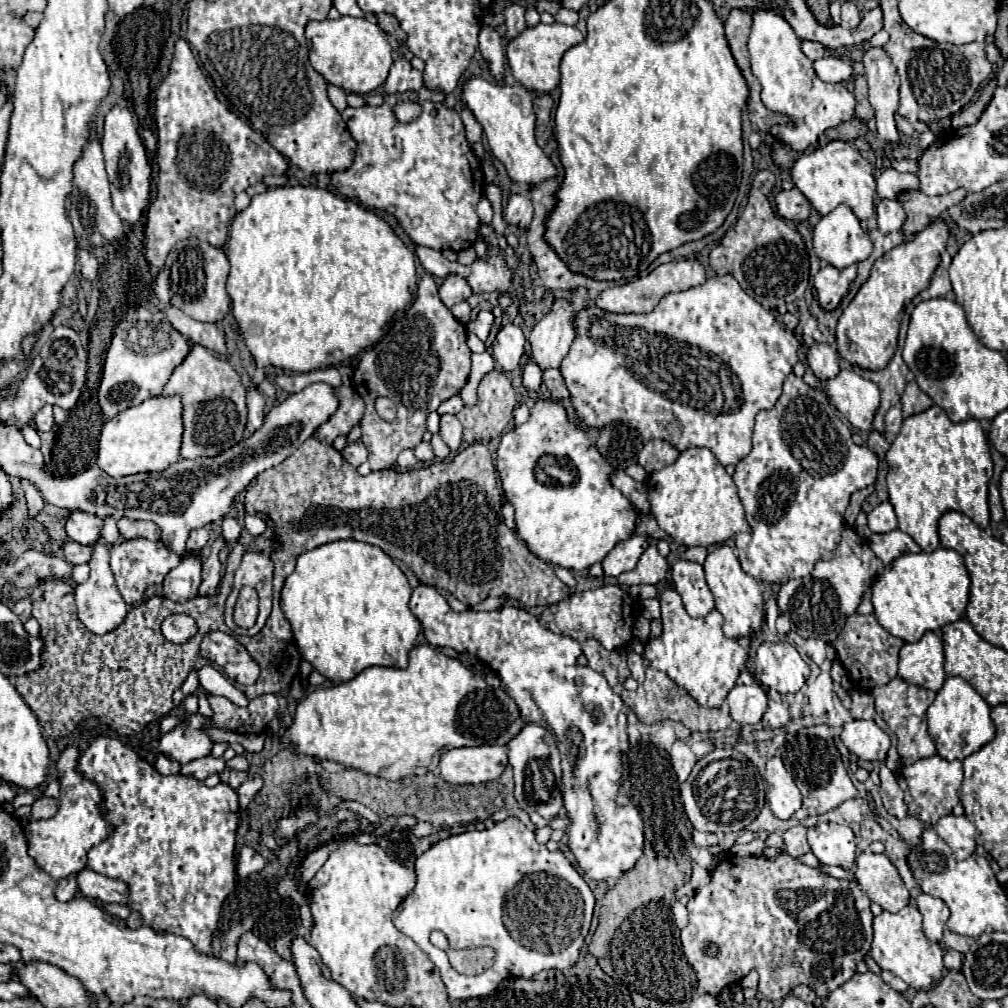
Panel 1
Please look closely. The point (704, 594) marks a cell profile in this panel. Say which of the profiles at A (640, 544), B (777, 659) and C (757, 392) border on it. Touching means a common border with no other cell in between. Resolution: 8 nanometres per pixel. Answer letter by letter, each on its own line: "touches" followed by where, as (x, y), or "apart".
A: apart
B: apart
C: apart

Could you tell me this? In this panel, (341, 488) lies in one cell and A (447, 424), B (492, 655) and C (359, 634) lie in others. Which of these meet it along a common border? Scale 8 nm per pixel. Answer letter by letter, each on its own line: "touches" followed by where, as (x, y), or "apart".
A: touches (462, 427)
B: touches (429, 585)
C: touches (350, 539)

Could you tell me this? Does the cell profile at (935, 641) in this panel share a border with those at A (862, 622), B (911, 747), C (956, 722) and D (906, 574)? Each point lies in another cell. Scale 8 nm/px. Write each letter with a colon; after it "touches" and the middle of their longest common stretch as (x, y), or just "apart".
A: touches (898, 659)
B: touches (916, 685)
C: touches (942, 684)
D: touches (922, 635)

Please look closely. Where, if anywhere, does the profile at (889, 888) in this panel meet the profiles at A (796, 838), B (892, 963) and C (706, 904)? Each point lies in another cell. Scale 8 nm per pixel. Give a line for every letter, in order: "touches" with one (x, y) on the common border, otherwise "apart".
A: apart
B: touches (895, 911)
C: touches (862, 890)

